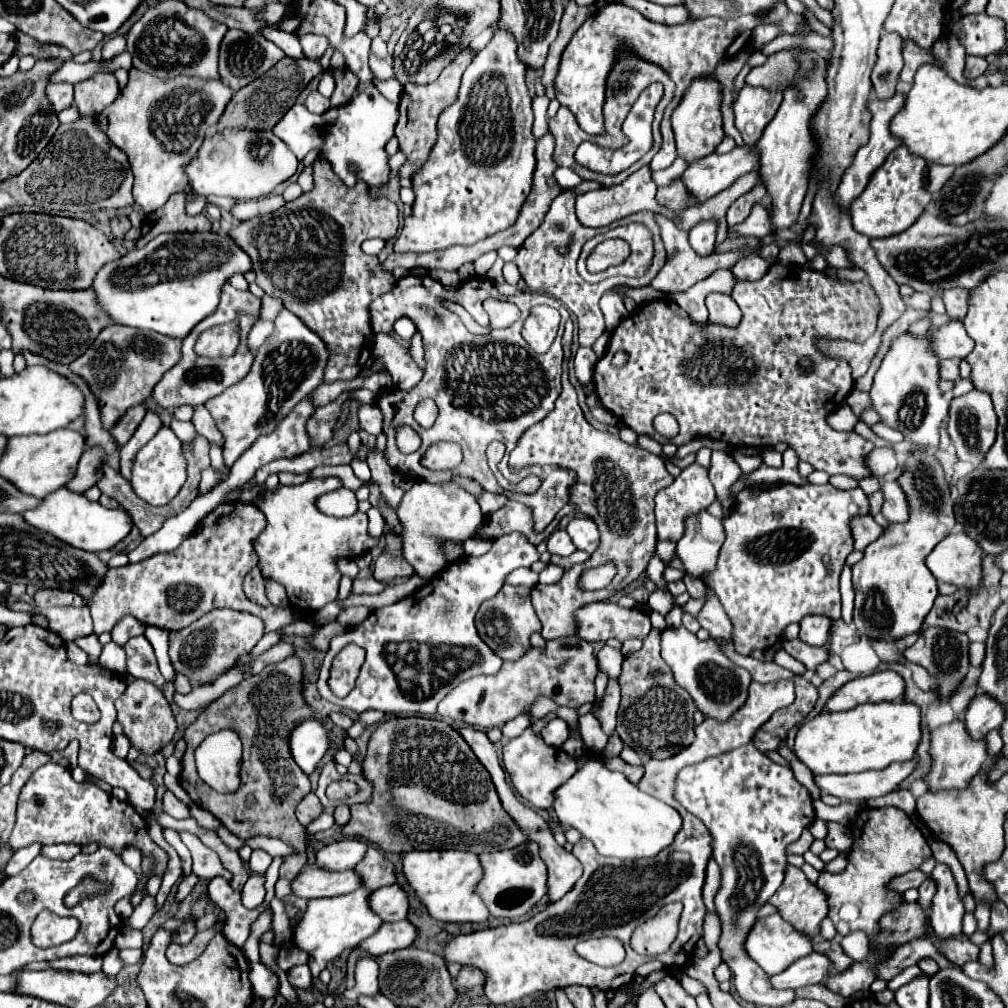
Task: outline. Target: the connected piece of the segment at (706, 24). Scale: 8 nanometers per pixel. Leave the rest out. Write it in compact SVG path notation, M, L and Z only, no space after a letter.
M778 1L770 13L764 15L746 15L738 19L718 19L706 17L700 21L686 21L682 25L660 25L644 19L638 11L622 5L622 3L608 3L600 7L592 17L582 23L582 27L574 33L572 41L564 49L560 71L556 75L556 99L560 105L568 107L580 127L590 135L604 135L604 93L606 93L606 77L618 59L618 53L630 51L644 61L650 61L664 69L668 77L676 83L676 97L674 105L678 105L688 91L690 83L696 79L712 79L716 65L726 59L726 51L730 45L742 37L748 41L752 37L754 27L774 23L780 27L780 35L796 35L804 29L804 15L790 13L784 1Z

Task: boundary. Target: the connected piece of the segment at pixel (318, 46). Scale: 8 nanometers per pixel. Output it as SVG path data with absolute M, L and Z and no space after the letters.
M312 33L300 35L299 40L304 54L309 59L317 60L318 57L322 57L324 51L328 49L326 39L324 39L324 37L318 37L318 35L312 35Z

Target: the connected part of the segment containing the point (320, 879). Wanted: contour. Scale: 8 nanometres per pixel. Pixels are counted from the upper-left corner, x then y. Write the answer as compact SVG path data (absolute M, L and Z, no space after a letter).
M310 865L292 881L292 891L294 895L304 899L316 899L316 897L346 895L356 891L360 885L362 879L356 875L356 871L336 873Z

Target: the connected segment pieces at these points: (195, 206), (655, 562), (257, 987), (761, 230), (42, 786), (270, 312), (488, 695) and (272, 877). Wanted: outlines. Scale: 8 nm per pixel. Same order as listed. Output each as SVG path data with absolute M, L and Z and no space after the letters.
M188 185L187 188L188 193L193 194L193 199L189 201L186 204L186 212L190 216L196 216L203 212L205 206L206 206L206 197L197 194L191 187L191 185Z
M654 555L652 559L650 559L650 565L648 565L648 577L662 589L662 587L666 587L666 583L662 581L662 571L664 571L664 563L658 559L658 555Z
M262 963L250 965L249 979L255 996L270 999L278 995L278 979L276 975Z
M756 205L752 209L752 213L748 215L748 219L741 225L736 226L736 231L730 233L738 233L743 236L766 237L766 235L774 235L774 229L770 229L770 217L764 209L764 205Z
M46 763L38 767L22 787L18 799L16 827L10 835L8 847L18 851L20 847L28 847L32 843L86 845L90 841L98 841L100 845L106 845L116 853L120 853L124 845L134 843L142 849L142 853L152 853L152 857L156 859L156 869L154 869L156 875L164 875L166 871L166 863L168 863L166 853L152 841L144 817L140 817L130 803L112 799L110 793L98 787L76 783L70 777L70 771L62 765Z
M264 295L262 297L262 319L274 319L278 317L278 313L284 309L284 303L276 297L270 297L270 295Z
M558 637L546 641L544 647L530 649L516 661L504 663L496 675L478 675L456 685L438 705L438 713L444 719L464 721L474 727L490 729L500 727L506 721L518 717L524 711L530 711L534 701L544 695L550 697L556 705L580 707L596 699L594 679L598 673L598 661L594 657L592 643L582 641L580 637Z
M274 857L273 861L268 868L268 871L265 873L266 882L265 882L265 888L266 888L266 896L264 899L264 903L270 904L271 899L273 897L274 893L274 886L276 881L279 878L279 869L282 865L282 861L284 861L284 857Z

